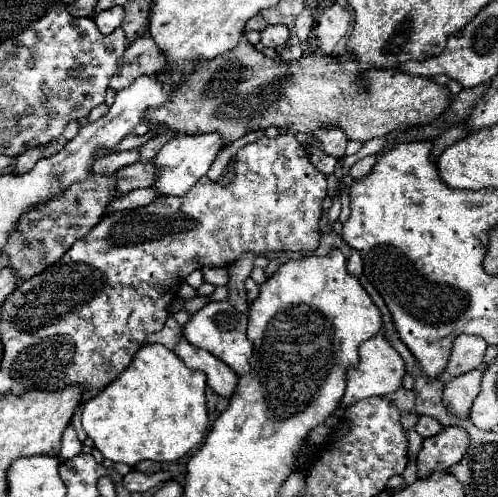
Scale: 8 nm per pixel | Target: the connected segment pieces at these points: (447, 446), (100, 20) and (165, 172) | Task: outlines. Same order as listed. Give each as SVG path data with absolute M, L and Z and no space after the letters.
M446 427L438 437L424 439L422 449L416 457L418 465L418 479L430 477L434 471L448 471L452 465L460 463L470 439L466 437L464 429Z
M112 7L112 9L106 9L106 11L100 11L94 15L94 23L98 25L98 29L108 35L112 33L116 27L120 27L122 23L122 17L124 17L124 9L122 7Z
M202 133L202 135L176 135L170 139L160 153L154 157L158 179L154 183L154 189L158 189L162 195L182 195L186 193L198 179L202 179L212 163L216 161L218 153L226 147L222 137L218 133Z

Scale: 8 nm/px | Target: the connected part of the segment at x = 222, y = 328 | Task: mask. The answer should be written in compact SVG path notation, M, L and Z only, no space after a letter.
M214 301L208 303L204 309L194 313L190 321L184 325L184 339L200 349L210 351L214 357L224 361L230 369L234 369L236 375L246 375L250 371L250 355L252 355L252 341L246 337L248 317L244 313L238 313L230 303Z

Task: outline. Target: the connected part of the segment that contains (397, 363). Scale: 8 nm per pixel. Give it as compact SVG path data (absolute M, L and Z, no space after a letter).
M380 333L374 339L364 341L358 347L358 355L360 355L360 363L356 367L350 367L346 371L346 391L344 391L344 397L342 397L342 403L340 403L342 409L358 403L360 399L366 399L366 397L384 397L384 395L392 393L392 391L400 389L402 377L406 373L402 357L398 355L398 351Z

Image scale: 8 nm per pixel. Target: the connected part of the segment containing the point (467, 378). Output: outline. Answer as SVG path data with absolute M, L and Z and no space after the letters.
M474 369L470 373L458 375L444 383L442 403L446 405L448 413L456 417L468 417L470 407L480 391L480 377L482 377L482 371Z

